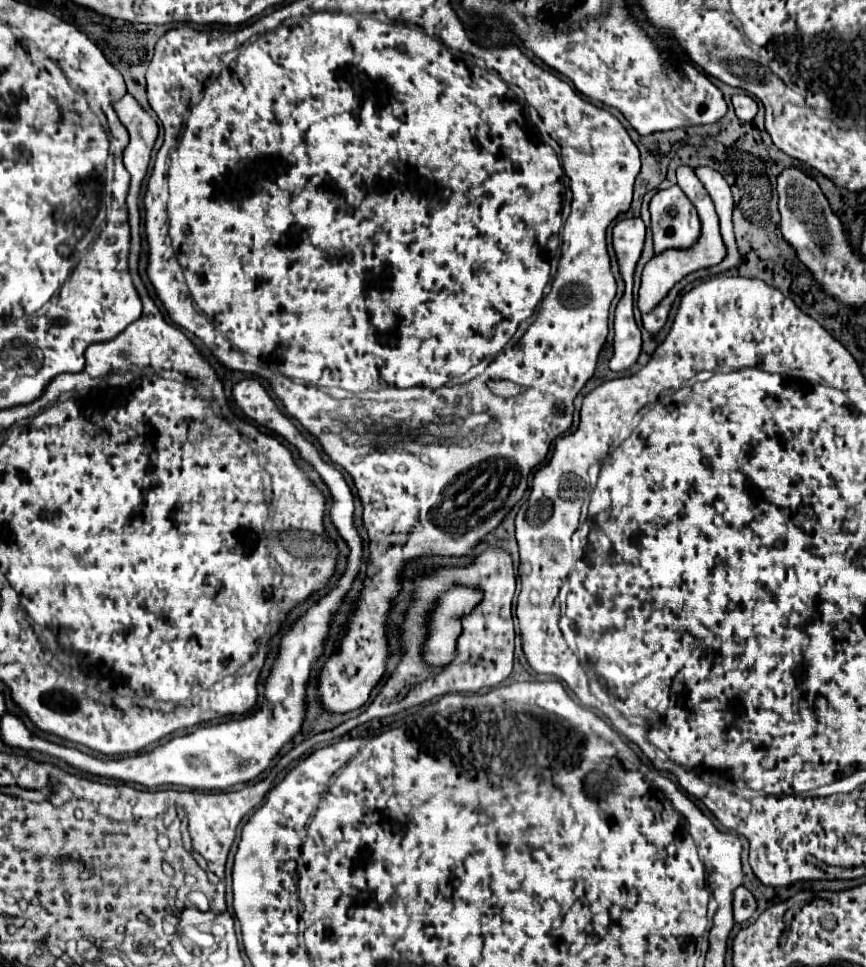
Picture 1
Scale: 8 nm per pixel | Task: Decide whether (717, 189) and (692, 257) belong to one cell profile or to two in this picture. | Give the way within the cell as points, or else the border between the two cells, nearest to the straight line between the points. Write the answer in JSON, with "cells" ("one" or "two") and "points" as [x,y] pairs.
{"cells":"two","points":[[695,173],[699,182],[702,183],[707,194],[710,195],[714,202],[715,210],[719,217],[719,230],[726,247]]}

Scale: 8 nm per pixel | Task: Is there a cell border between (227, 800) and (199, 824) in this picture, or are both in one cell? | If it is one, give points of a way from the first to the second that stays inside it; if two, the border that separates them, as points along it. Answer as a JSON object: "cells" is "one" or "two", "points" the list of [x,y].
{"cells":"one","points":[[206,804]]}

